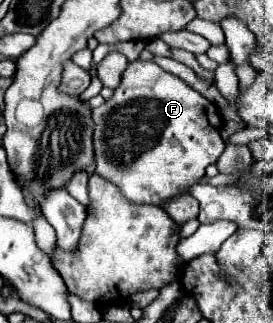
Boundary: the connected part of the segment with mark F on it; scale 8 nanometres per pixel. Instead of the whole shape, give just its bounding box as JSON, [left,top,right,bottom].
[92,61,224,205]

